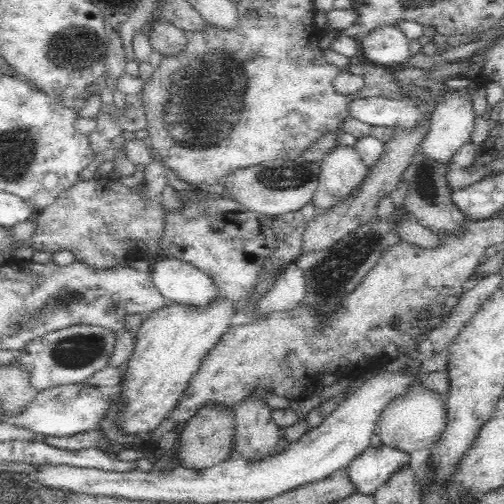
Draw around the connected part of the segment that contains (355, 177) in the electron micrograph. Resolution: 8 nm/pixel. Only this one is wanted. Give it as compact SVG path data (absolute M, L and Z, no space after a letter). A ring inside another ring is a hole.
M336 145L324 156L322 161L319 161L319 164L322 172L318 176L318 188L316 188L316 193L311 201L316 212L324 212L342 204L342 200L346 200L352 192L356 192L356 188L360 188L360 184L368 172L355 147L344 145Z

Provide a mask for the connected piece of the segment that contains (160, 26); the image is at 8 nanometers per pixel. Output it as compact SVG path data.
M154 17L149 23L151 31L149 39L153 48L164 55L177 55L186 46L187 38L185 31L176 28L173 24L166 23L159 17Z

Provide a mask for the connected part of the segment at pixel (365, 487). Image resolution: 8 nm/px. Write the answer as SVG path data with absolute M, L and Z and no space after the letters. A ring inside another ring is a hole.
M386 444L366 448L347 466L349 479L358 494L374 494L396 471L410 465L410 454Z

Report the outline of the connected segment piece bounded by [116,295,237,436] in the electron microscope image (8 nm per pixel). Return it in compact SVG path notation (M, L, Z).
M221 296L211 300L208 308L199 310L186 304L172 304L156 310L143 320L138 332L132 337L132 355L123 364L122 384L120 384L120 412L116 423L127 434L142 434L156 428L164 418L168 418L177 406L180 396L188 388L188 382L200 368L200 362L218 344L220 337L231 326L231 319L237 314L235 304Z

